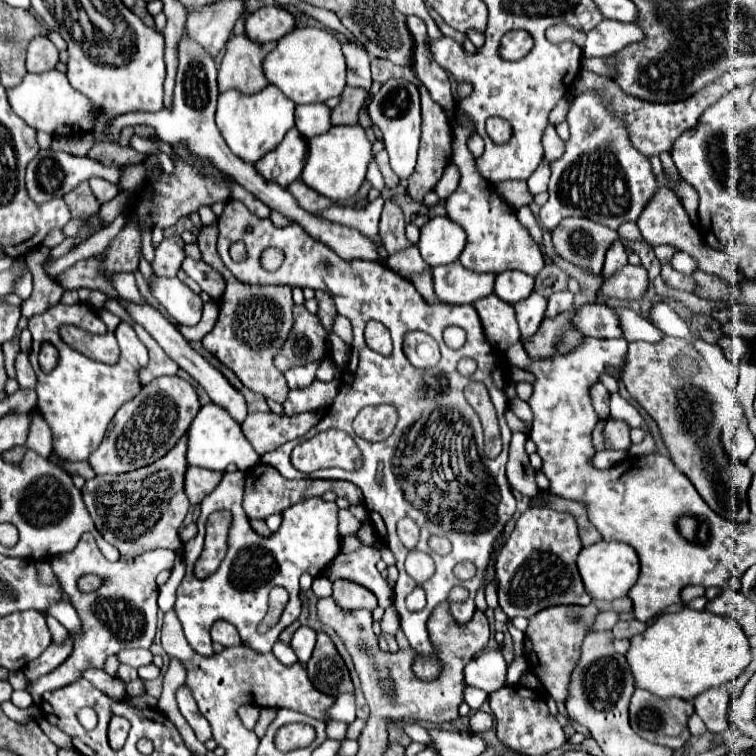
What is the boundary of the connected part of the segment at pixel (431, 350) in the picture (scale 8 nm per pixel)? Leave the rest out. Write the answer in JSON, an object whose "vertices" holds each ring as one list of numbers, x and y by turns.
{"vertices":[[409,331,405,335,403,352,410,363,419,369,435,367,441,357,438,343,423,331]]}

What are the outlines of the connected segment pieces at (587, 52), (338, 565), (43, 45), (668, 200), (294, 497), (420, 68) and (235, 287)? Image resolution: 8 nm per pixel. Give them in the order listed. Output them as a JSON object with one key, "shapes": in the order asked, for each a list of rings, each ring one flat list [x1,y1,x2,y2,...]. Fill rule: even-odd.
{"shapes":[[[603,19,595,29,587,33,587,41,583,47,583,59,615,55,625,45,641,41,643,37,645,37,643,31,635,23]],[[361,547,353,553,341,553,335,557,335,561,329,563,329,567,323,571,323,575,329,581,347,579,361,587,367,587,379,601,379,605,385,609,391,605,393,589,387,585,387,581,381,577,375,563,381,559,379,551,373,547]],[[35,37,27,49,27,71,43,73,55,69,59,63,59,51,47,37]],[[659,185,659,191,655,191,655,195,651,197,651,203,647,203,647,207,643,209,643,215,639,217,637,225,639,225,639,229,641,229,643,239,652,247,663,244,673,245,675,249,689,253,689,255,697,261,697,267,703,269,704,272,717,275,725,281,726,279,724,278,730,278,727,280,734,281,737,278,737,283,742,280,742,274,731,269,731,265,729,265,729,261,727,261,727,257,725,257,723,251,711,249,709,245,705,245,705,243,701,241,699,233,691,227,689,215,685,213,685,209,683,209,683,205,681,205,681,201,679,201,679,197,675,195,673,189,669,189,669,187,665,187,665,185],[723,271,725,277,721,277],[729,274,730,277,726,277,727,275,729,276]],[[259,463,245,473,243,509,249,519,267,519,273,513,283,513,287,507,293,507,303,499,323,495,325,491,333,491,337,497,345,497,349,503,363,503,363,491,359,491,359,487,355,487,351,481,313,481,311,479,309,483,295,483,295,481,283,479,275,467]],[[409,15,407,17,407,29,411,33,413,39,413,57,411,57,411,71,415,73,415,77,427,85,427,89,431,91,431,97,443,105,443,109,449,113,449,117,453,115,453,93,451,93,451,83,449,83,449,75,447,71,443,71,435,61,433,55,429,51,429,35,425,29,425,23,415,17]],[[203,227,197,241,203,261,225,277,227,289,219,299,219,319,215,327,201,339,201,343,211,355,215,355,225,367,229,367,247,389,261,393,277,403,283,403,287,399,289,387,283,373,273,365,273,357,281,349,293,325,291,287,287,285,263,287,263,285,245,285,237,281,219,259,215,243,217,243,217,227],[245,339,253,339,253,347,247,345]]]}

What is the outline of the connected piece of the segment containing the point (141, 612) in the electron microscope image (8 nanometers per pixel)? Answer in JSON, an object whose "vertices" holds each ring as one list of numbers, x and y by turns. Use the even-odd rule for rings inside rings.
{"vertices":[[91,539,91,541,79,541,79,545,71,553,51,557,51,567,59,577,67,599,71,601,81,619,81,633,69,633,73,641,73,653,67,657,67,661,61,663,49,675,29,685,29,693,35,705,41,703,43,693,55,691,77,681,83,669,87,667,101,669,109,655,115,655,117,651,129,647,145,647,145,649,151,647,157,631,157,609,159,609,157,607,159,587,155,583,155,577,159,571,169,569,169,565,173,563,173,555,175,553,169,549,155,549,155,551,145,551,133,561,119,559,111,563,103,557,95,539],[83,575,101,577,101,587,89,593,81,591,77,583]]}

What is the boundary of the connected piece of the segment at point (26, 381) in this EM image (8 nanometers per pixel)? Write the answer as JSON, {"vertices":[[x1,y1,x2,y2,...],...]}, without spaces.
{"vertices":[[19,353,15,357,15,371,17,371,17,381,21,387,35,387,37,379,35,379,35,373,33,373,31,363,25,353]]}

